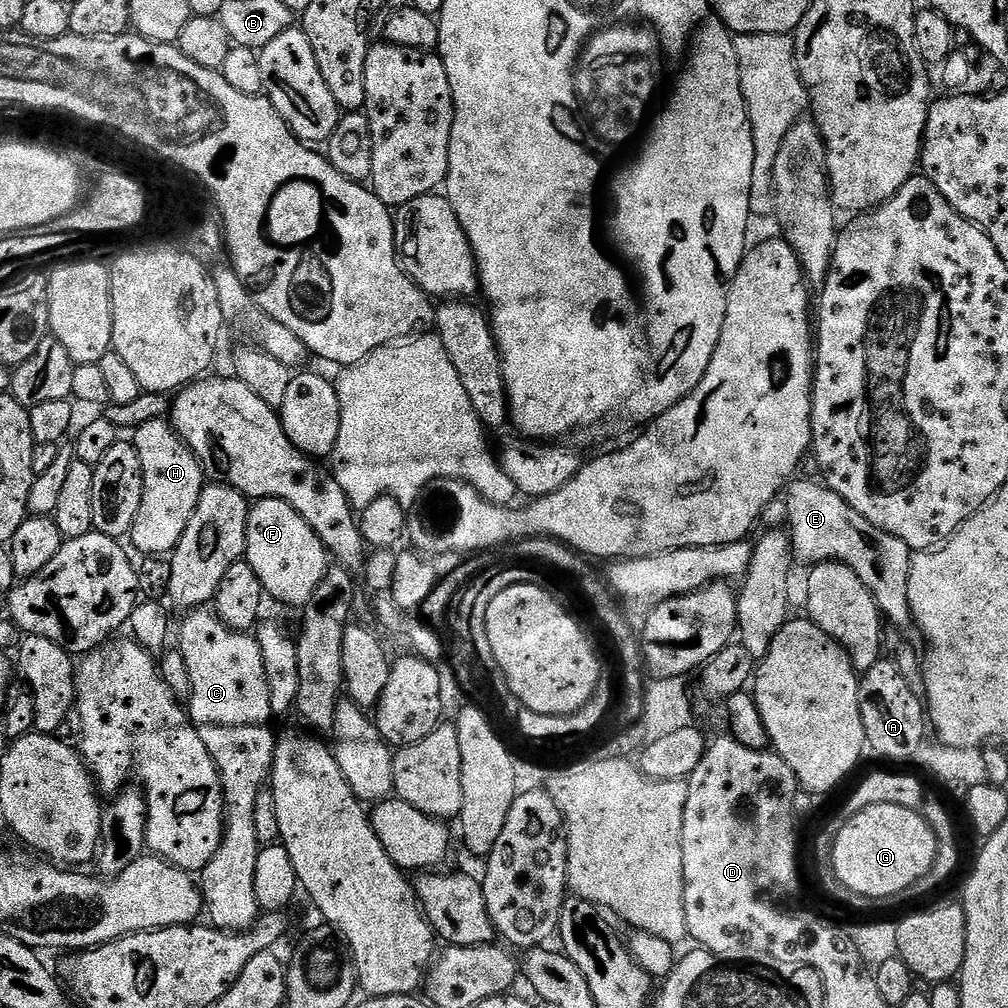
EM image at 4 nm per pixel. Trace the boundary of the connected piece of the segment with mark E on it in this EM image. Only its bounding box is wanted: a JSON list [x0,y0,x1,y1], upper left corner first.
[784,480,914,628]

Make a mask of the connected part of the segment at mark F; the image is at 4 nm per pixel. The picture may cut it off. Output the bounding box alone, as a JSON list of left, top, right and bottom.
[244,500,330,610]

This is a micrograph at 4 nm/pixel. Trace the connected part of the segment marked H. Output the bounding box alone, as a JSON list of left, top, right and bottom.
[131,419,206,556]

